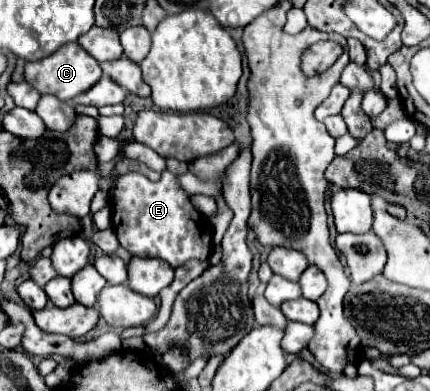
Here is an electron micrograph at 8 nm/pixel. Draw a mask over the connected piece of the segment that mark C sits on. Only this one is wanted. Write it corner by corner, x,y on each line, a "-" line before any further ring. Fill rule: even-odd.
67,43
53,55
25,63
25,79
41,93
41,95
55,95
59,101
73,101
79,93
85,93
89,87
95,85
101,77
99,63
83,49
79,43

